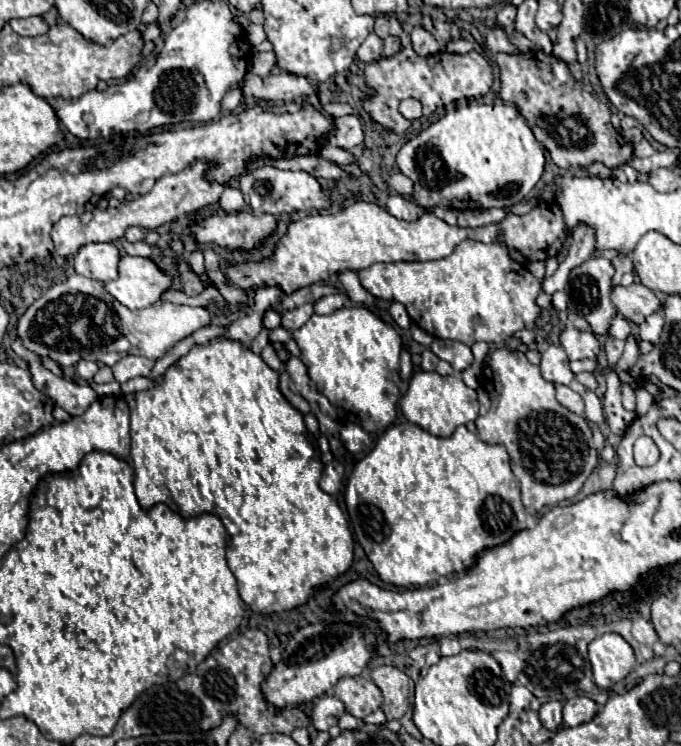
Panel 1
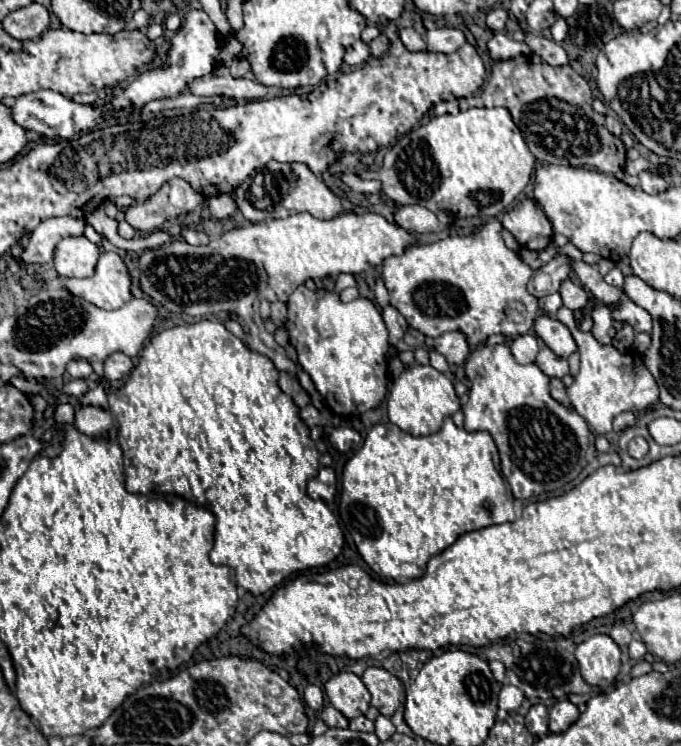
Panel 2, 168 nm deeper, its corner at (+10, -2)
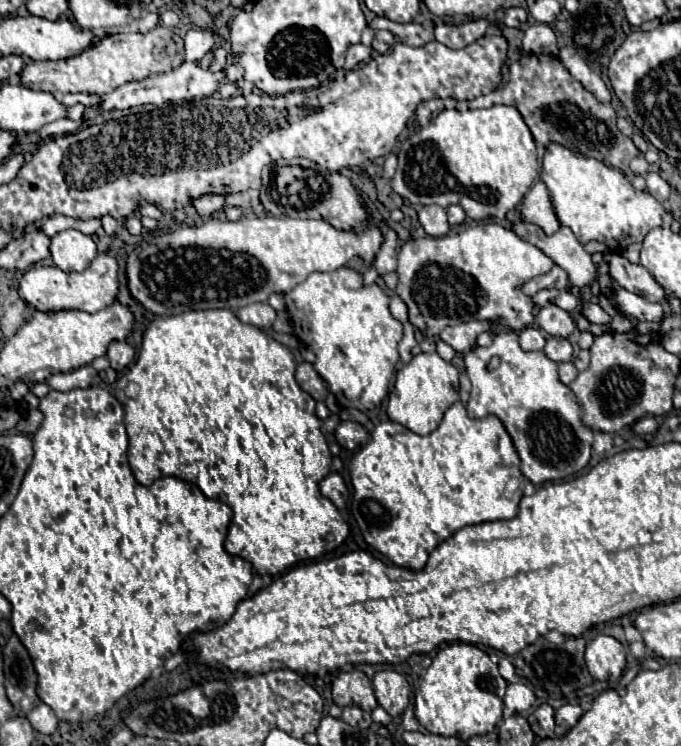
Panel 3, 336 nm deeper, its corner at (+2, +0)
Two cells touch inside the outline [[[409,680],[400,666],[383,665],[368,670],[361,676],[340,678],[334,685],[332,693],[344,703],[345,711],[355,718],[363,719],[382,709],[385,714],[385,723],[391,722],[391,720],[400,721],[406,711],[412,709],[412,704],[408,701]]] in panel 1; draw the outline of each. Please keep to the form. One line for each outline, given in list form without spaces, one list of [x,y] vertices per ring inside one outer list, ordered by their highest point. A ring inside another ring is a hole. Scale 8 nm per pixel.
[[[383,665],[368,670],[368,675],[382,691],[381,709],[385,714],[385,723],[391,720],[400,721],[406,711],[412,709],[412,704],[408,701],[409,677],[398,665]]]
[[[368,672],[361,676],[340,678],[332,693],[344,703],[345,711],[355,718],[363,719],[377,712],[383,702],[382,691],[369,678]]]

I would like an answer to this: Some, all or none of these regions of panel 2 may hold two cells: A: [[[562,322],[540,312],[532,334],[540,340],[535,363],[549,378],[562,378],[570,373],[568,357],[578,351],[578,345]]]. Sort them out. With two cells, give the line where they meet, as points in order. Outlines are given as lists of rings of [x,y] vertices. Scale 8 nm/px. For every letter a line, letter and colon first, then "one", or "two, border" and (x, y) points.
A: two, border (541, 344), (547, 345), (567, 359)

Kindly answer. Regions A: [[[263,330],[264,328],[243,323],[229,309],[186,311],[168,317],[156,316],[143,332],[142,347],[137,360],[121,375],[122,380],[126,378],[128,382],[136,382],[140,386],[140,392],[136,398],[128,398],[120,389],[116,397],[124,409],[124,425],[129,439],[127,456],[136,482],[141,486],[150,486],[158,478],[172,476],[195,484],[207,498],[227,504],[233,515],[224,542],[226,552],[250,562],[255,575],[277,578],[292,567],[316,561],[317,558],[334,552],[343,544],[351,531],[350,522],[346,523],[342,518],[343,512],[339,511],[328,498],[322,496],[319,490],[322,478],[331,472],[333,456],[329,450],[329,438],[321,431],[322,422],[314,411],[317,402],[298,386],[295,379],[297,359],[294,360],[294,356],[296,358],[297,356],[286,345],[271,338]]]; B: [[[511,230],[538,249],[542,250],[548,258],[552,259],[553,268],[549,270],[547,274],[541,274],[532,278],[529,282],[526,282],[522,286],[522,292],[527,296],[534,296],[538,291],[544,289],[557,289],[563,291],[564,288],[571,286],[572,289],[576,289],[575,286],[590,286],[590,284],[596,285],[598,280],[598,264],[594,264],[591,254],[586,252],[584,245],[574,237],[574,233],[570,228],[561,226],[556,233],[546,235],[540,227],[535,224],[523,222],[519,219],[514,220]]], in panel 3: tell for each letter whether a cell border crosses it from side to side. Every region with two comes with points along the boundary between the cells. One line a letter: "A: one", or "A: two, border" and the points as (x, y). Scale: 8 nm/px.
A: one
B: two, border (553, 265), (557, 264), (564, 270), (570, 285)

